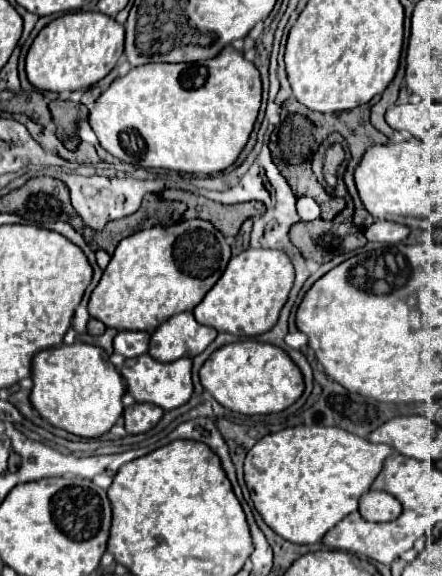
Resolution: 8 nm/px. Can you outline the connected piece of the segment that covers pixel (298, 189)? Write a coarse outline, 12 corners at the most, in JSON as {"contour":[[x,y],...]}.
{"contour":[[282,105],[274,163],[296,197],[312,197],[322,219],[344,209],[316,181],[310,159],[334,131],[334,115]]}

